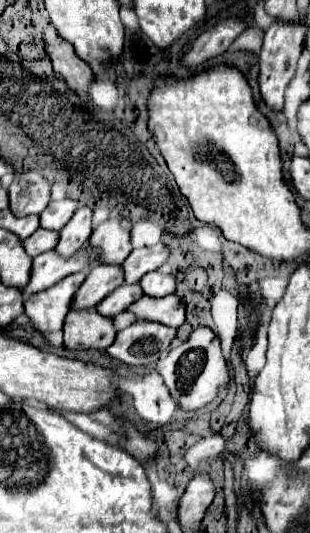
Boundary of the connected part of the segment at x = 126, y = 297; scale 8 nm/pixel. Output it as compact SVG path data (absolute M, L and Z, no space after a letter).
M123 284L117 290L113 290L103 302L99 302L99 306L95 310L105 318L115 318L119 312L127 310L141 296L143 296L143 292L139 290L139 284L135 284L135 286Z

